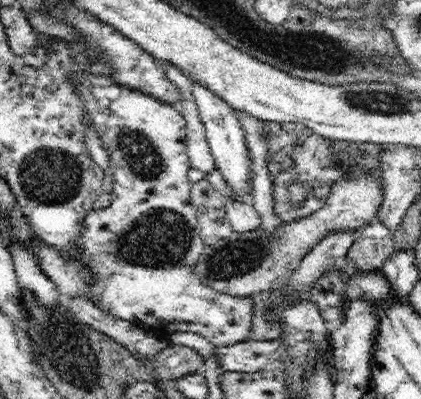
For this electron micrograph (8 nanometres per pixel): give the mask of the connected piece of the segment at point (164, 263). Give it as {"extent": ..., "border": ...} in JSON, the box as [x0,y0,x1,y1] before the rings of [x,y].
{"extent":[31,70,254,347],"border":[[[97,70],[74,75],[73,87],[81,95],[88,120],[109,154],[109,172],[115,182],[110,193],[110,206],[98,210],[92,208],[86,214],[77,241],[81,256],[76,260],[64,257],[35,236],[31,250],[37,253],[42,273],[56,285],[62,299],[84,296],[107,314],[136,326],[166,326],[166,337],[172,339],[181,334],[198,333],[216,347],[246,340],[252,330],[254,303],[245,297],[220,294],[194,275],[205,245],[191,203],[192,182],[187,175],[191,162],[187,153],[187,126],[181,109],[138,89],[122,86]]]}

